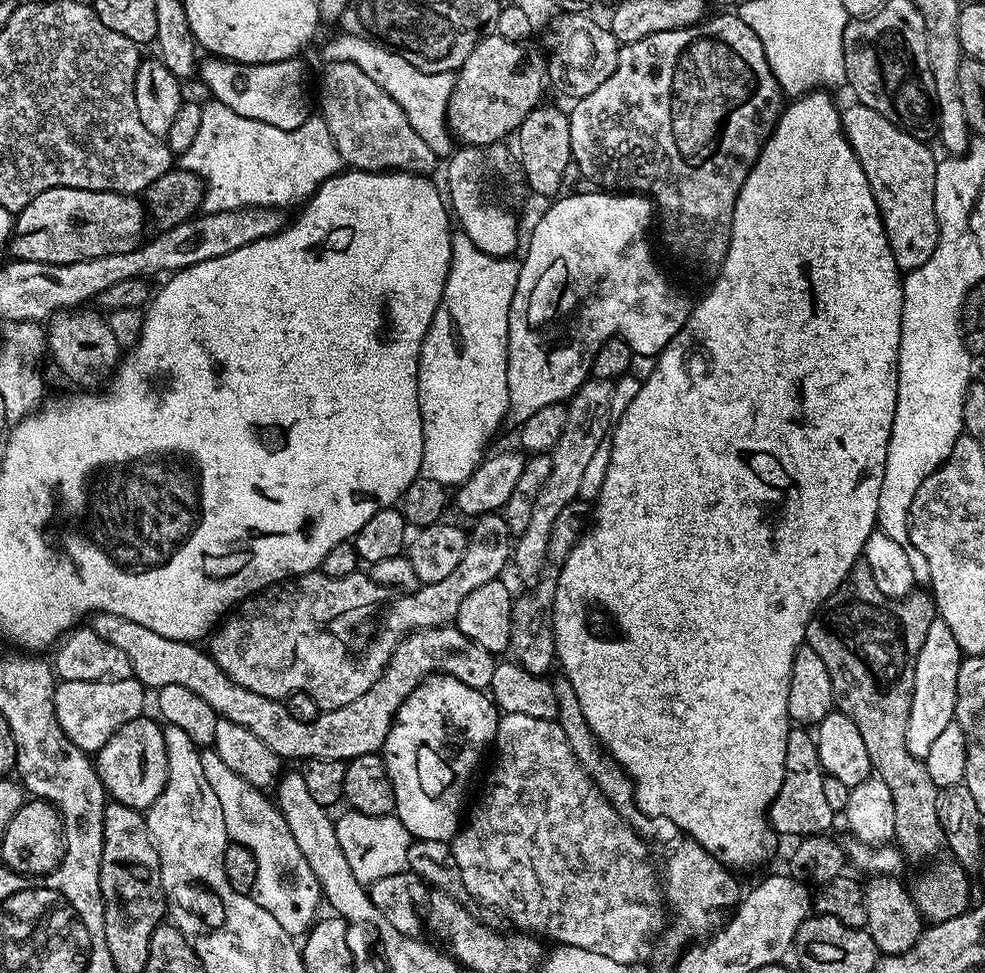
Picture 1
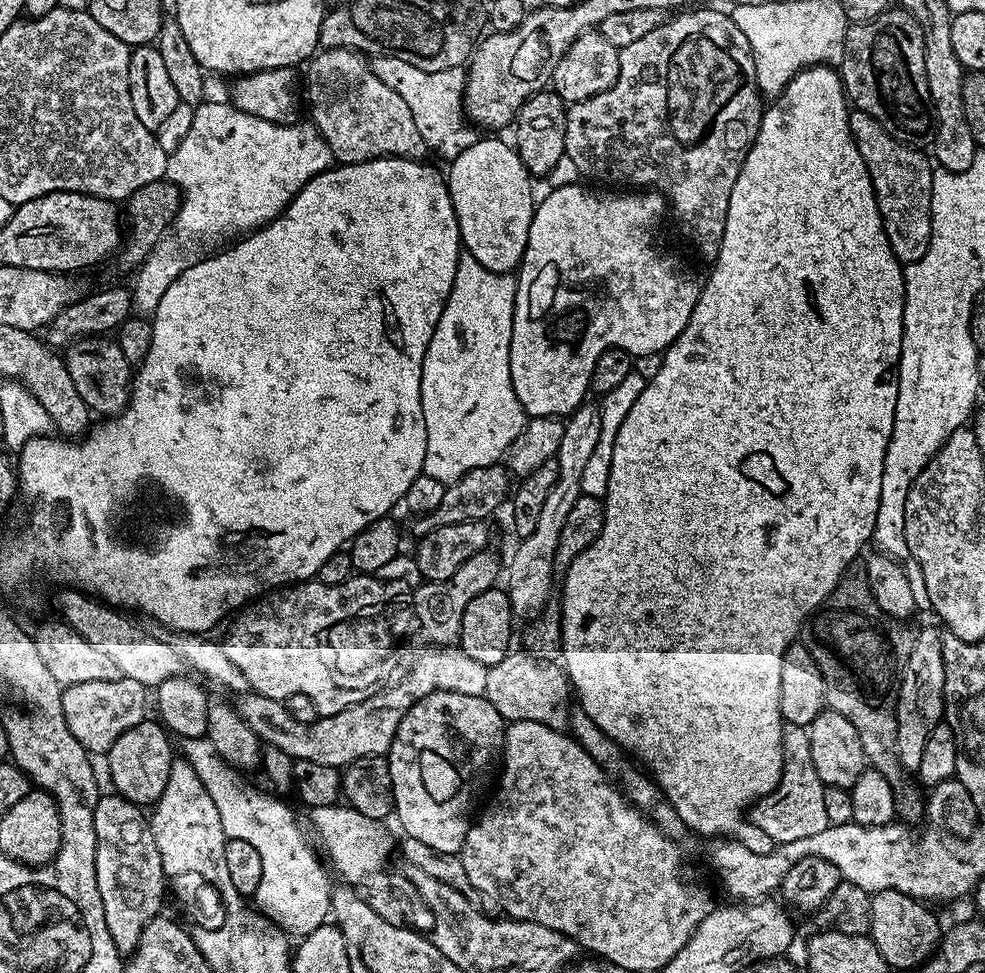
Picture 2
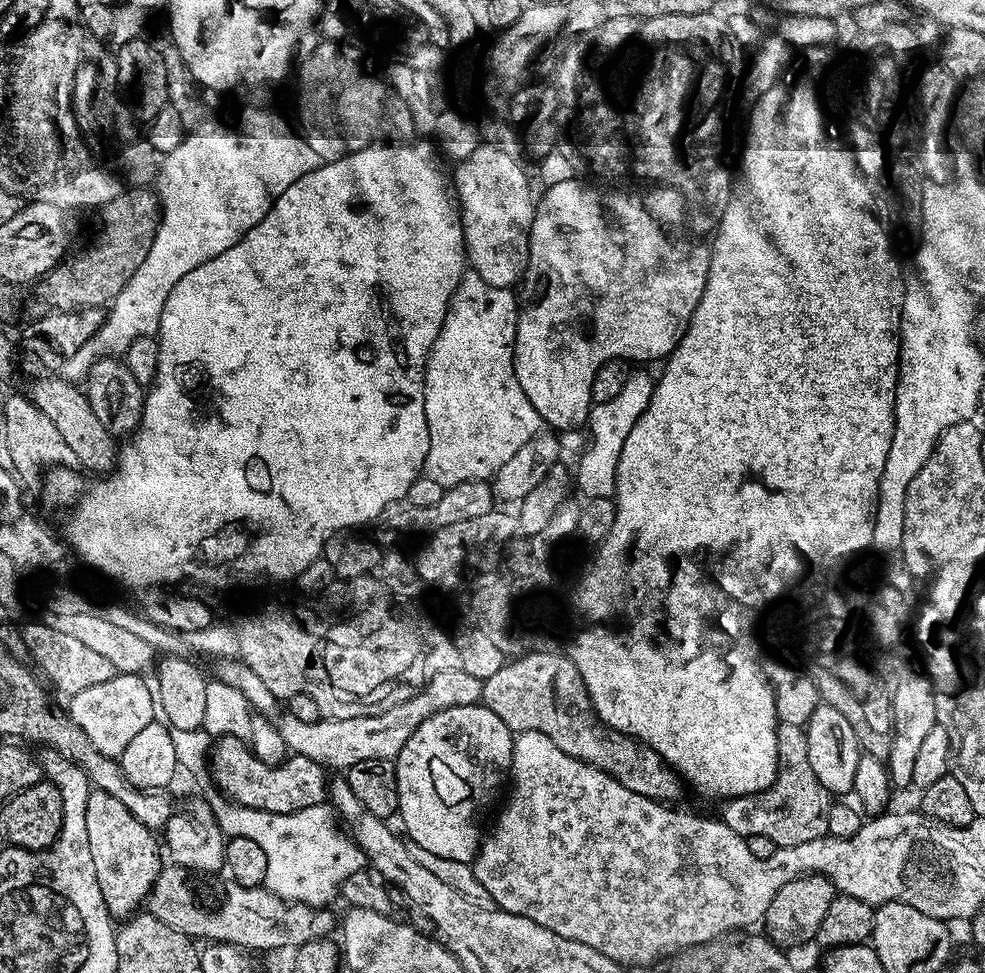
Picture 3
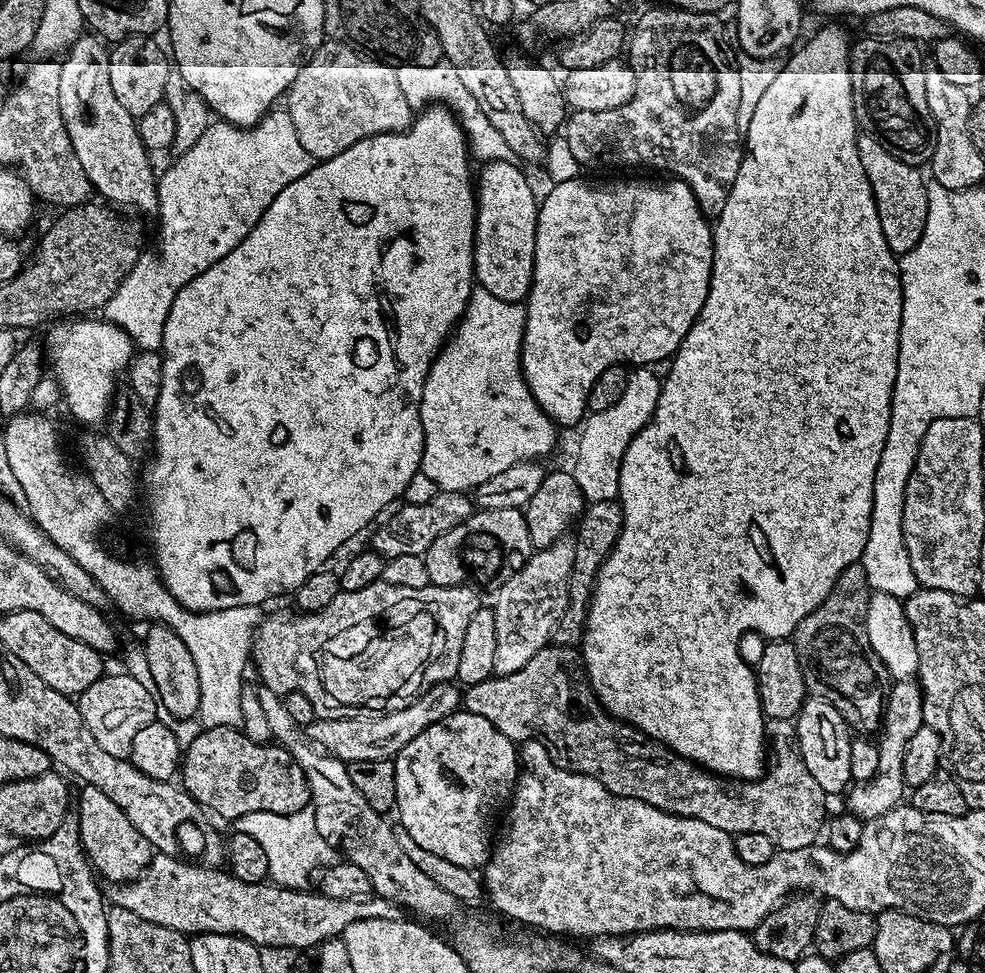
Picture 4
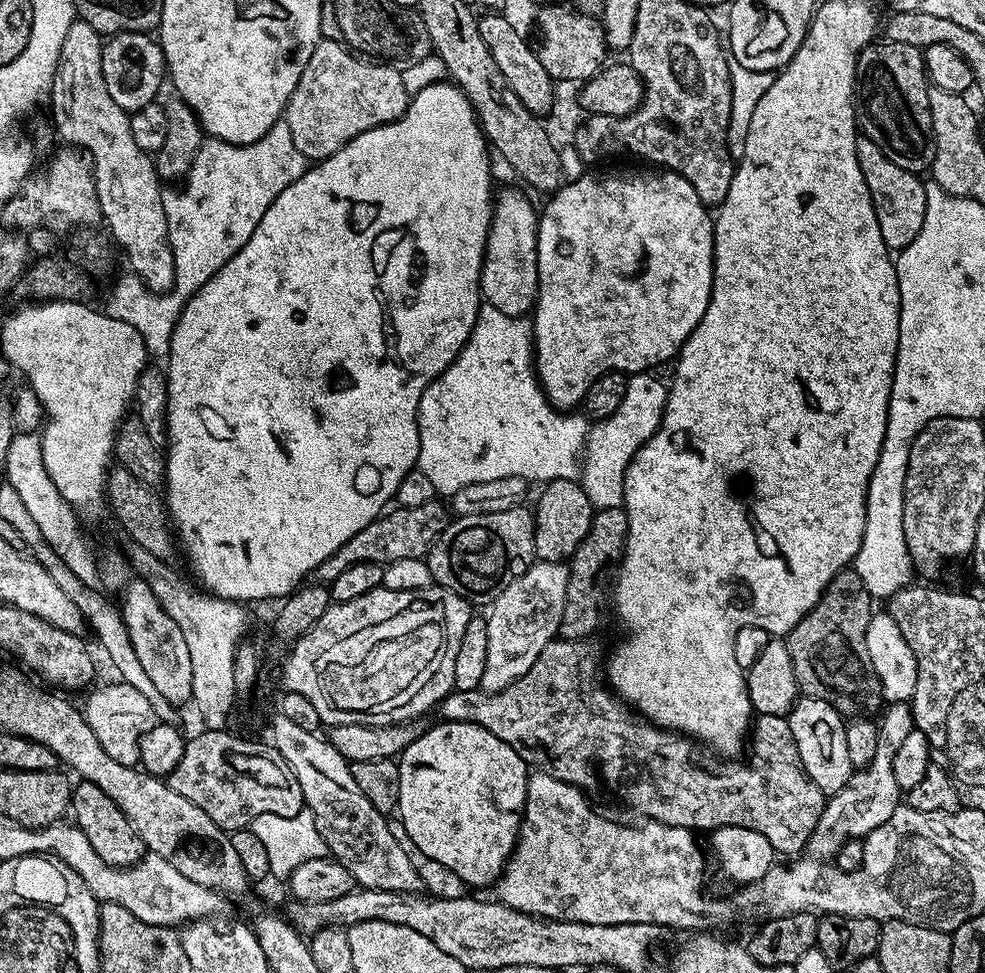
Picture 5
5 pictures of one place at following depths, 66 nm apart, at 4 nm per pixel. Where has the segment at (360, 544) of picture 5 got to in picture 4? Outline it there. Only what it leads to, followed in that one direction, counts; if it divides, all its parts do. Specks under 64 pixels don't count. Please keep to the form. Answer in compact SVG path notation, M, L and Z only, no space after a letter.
M437 491L436 496L430 498L430 502L422 502L422 506L401 503L396 510L397 512L373 534L370 544L371 551L388 560L402 558L402 554L423 556L425 552L429 552L430 546L434 546L439 536L454 530L454 526L466 522L466 518L472 516L474 500L471 495L463 492Z

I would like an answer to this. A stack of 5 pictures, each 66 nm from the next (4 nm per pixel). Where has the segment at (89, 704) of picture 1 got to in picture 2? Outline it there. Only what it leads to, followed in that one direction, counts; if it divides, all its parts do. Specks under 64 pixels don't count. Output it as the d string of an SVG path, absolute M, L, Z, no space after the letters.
M121 676L118 680L102 682L78 682L65 688L62 694L62 714L66 718L66 726L70 726L70 734L78 738L78 742L89 754L107 754L119 742L120 737L134 726L138 726L146 718L144 707L149 707L146 689L138 682Z

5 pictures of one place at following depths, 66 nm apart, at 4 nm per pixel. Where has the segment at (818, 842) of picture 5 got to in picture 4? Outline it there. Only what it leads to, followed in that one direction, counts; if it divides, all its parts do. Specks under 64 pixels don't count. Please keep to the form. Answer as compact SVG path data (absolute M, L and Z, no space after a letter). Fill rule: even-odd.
M896 682L891 685L884 715L882 717L882 731L878 736L880 749L878 750L878 774L865 785L855 783L847 793L849 813L867 822L888 813L897 807L904 792L906 782L903 772L903 759L906 757L907 746L911 738L920 727L924 726L924 694L920 691L919 683ZM884 728L884 733L883 732ZM881 735L881 736L880 736Z

